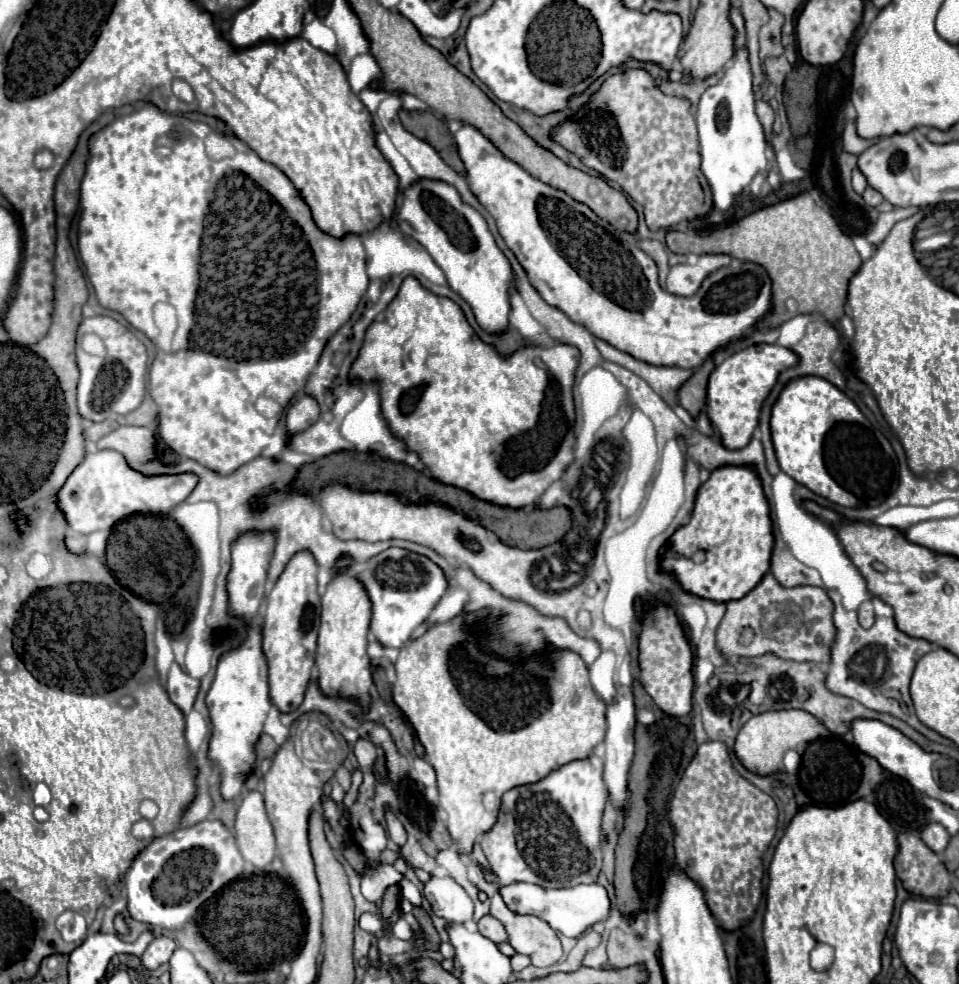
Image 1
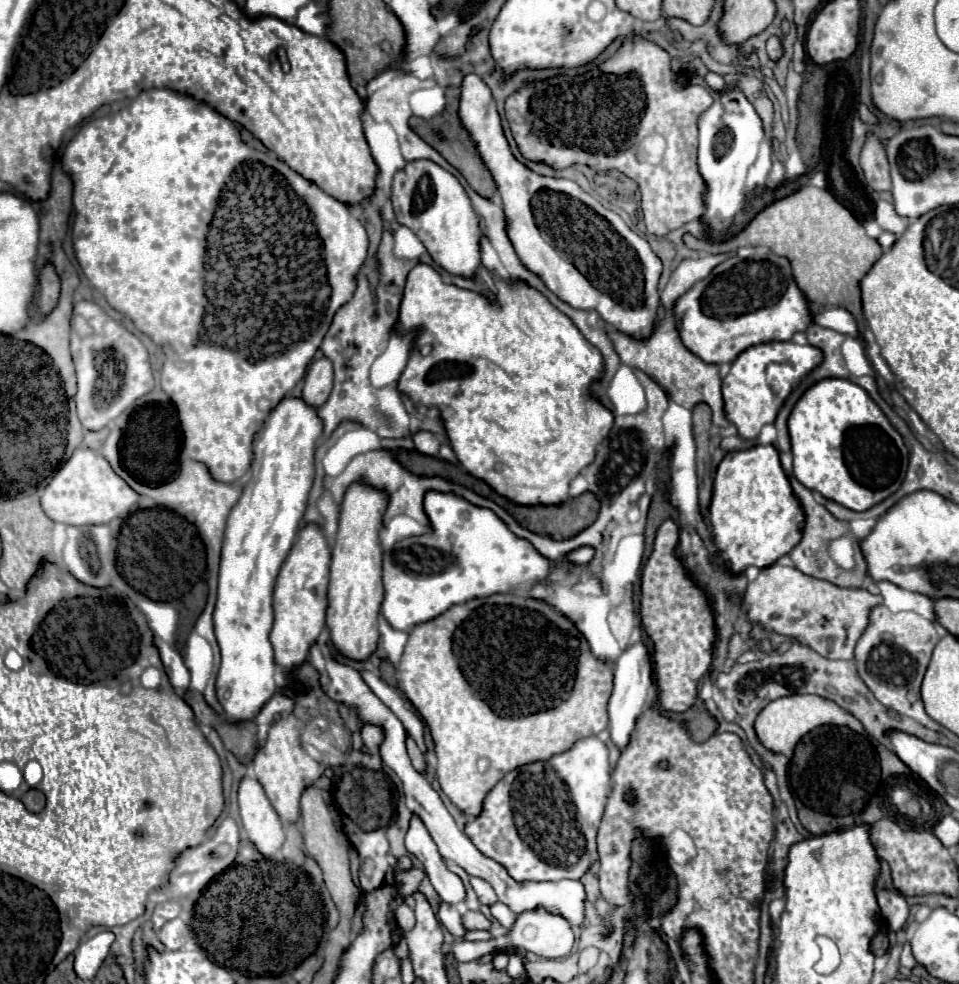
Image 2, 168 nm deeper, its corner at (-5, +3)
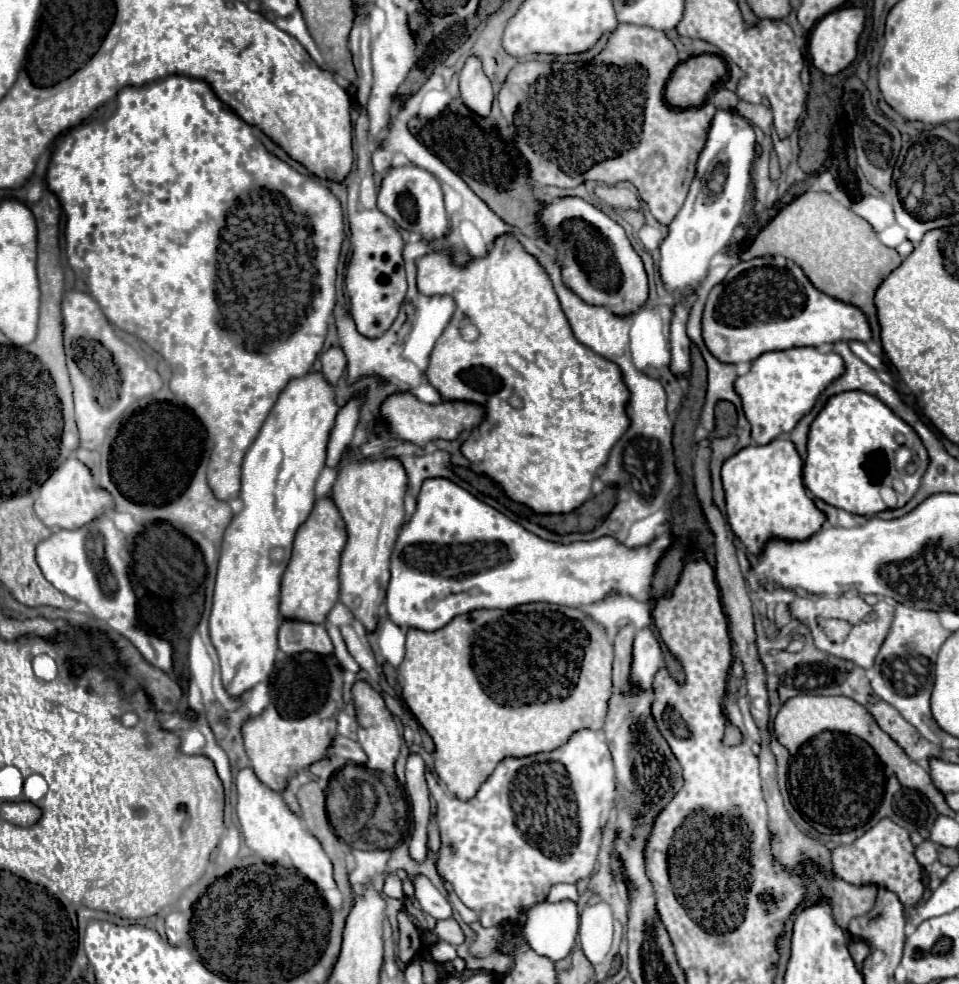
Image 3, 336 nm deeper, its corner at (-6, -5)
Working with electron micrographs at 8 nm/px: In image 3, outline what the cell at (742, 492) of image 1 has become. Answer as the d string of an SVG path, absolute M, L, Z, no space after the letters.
M772 440L766 446L748 446L730 456L722 466L722 484L726 494L726 518L734 536L746 546L748 554L760 558L766 542L778 538L786 542L804 542L826 522L824 514L806 496L802 482L802 458L790 440Z

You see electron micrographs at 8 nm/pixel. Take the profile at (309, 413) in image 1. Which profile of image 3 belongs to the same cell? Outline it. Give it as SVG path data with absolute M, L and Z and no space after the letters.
M334 346L334 348L330 348L328 352L324 352L324 354L320 356L320 362L322 362L322 374L324 374L324 378L326 378L332 386L336 386L338 380L340 380L340 376L344 374L346 356L342 354L342 350L340 350L338 346Z

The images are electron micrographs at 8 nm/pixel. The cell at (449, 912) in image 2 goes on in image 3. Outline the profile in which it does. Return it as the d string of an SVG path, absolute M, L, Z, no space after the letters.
M414 876L414 890L416 890L416 900L420 902L422 910L436 920L446 920L452 916L452 906L448 904L446 896L442 896L428 878L424 876Z

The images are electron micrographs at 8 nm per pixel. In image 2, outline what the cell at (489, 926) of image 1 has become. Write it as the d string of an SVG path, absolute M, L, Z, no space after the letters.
M465 912L463 914L463 926L467 930L489 930L491 922L481 912Z

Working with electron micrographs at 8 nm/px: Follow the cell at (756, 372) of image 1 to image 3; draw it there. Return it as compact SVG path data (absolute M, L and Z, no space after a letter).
M790 348L780 352L764 352L754 362L748 374L734 384L742 400L742 410L752 426L752 442L768 444L774 438L792 432L796 422L808 414L820 392L844 372L844 362L834 352L820 352L816 348Z

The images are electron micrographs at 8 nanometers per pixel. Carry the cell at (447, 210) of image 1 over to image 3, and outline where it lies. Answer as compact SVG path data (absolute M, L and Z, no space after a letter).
M410 164L410 166L388 170L378 194L378 208L386 216L390 216L400 228L416 230L426 242L432 242L436 238L446 238L450 234L450 222L444 208L442 186L434 174L418 166Z

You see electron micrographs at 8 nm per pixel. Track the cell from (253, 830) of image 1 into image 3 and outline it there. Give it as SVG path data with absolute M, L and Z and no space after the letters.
M244 768L236 776L236 790L238 790L238 820L242 826L244 840L250 850L254 850L260 858L270 858L270 860L280 860L284 854L288 854L294 862L294 866L302 872L302 876L310 876L310 880L320 888L334 888L334 876L332 876L332 862L324 854L322 846L314 836L310 836L302 828L302 820L288 810L288 806L282 800L282 794L266 788L252 768Z

